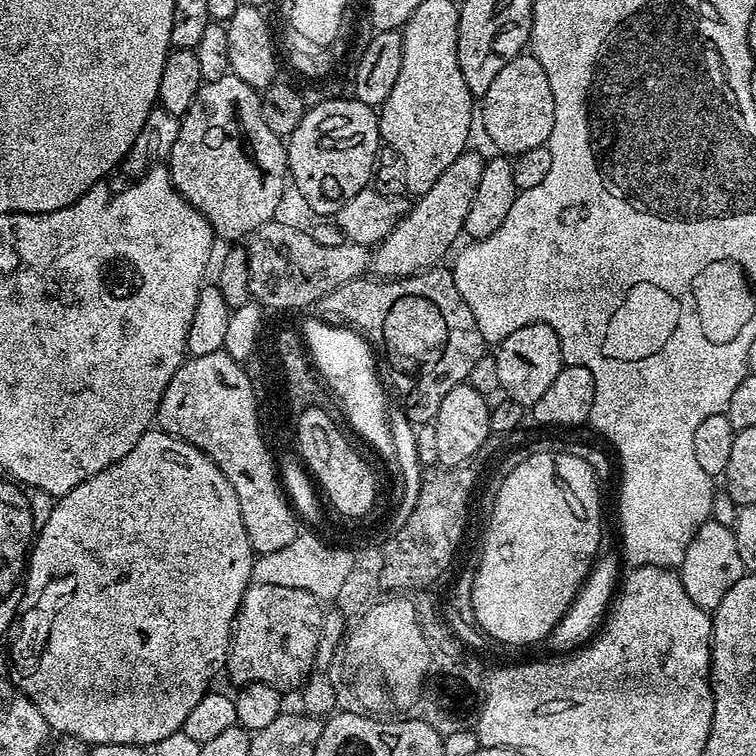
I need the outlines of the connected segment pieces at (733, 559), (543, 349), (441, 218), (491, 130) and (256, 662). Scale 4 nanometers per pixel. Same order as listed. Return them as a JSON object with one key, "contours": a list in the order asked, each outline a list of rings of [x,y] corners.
{"contours":[[[[709,519],[697,530],[690,546],[684,551],[683,562],[678,572],[686,594],[693,598],[699,608],[707,612],[716,610],[726,592],[746,572],[738,553],[733,529],[715,520]]],[[[527,324],[505,340],[499,341],[494,355],[498,362],[498,382],[503,395],[509,400],[531,406],[546,394],[554,378],[558,378],[561,368],[565,367],[562,346],[558,334],[548,324]]],[[[461,152],[450,166],[430,186],[430,190],[419,193],[417,204],[409,207],[408,213],[394,226],[394,230],[379,244],[375,245],[371,267],[380,278],[413,276],[416,272],[431,270],[441,263],[448,251],[453,251],[452,243],[461,239],[464,219],[470,214],[470,202],[474,202],[474,190],[482,179],[485,157],[476,152]]],[[[521,54],[510,58],[510,62],[506,62],[506,66],[502,66],[498,74],[494,74],[482,98],[482,104],[484,104],[484,132],[492,139],[497,153],[511,158],[522,154],[522,150],[534,150],[534,146],[547,145],[554,130],[554,90],[551,89],[550,78],[536,55]]],[[[253,583],[244,591],[244,601],[236,613],[232,634],[232,649],[228,651],[226,673],[236,686],[269,684],[281,690],[299,689],[313,675],[315,651],[318,650],[320,627],[323,626],[325,609],[314,594],[306,590],[294,590],[290,586]]]]}

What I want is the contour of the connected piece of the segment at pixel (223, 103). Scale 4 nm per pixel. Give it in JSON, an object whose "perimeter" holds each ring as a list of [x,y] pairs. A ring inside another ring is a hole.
{"perimeter":[[[226,75],[217,80],[205,80],[200,85],[198,94],[194,98],[194,102],[190,102],[190,106],[184,111],[184,115],[180,117],[180,129],[178,130],[178,142],[174,142],[174,146],[170,150],[170,154],[166,158],[166,167],[170,175],[172,175],[172,185],[176,187],[182,194],[182,198],[186,198],[186,202],[190,202],[190,206],[194,206],[204,215],[210,222],[213,233],[217,237],[220,236],[224,240],[232,240],[228,242],[240,242],[245,238],[251,237],[257,228],[261,228],[263,224],[269,224],[271,220],[277,219],[280,208],[280,199],[284,196],[284,180],[289,179],[288,175],[288,150],[285,141],[278,134],[274,134],[274,130],[270,130],[270,126],[266,126],[266,118],[262,118],[262,106],[260,105],[261,93],[257,89],[250,87],[242,78],[234,75]]]}

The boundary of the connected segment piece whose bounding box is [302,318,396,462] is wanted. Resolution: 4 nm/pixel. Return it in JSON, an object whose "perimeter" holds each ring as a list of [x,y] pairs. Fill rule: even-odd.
{"perimeter":[[[310,318],[305,322],[302,339],[316,372],[326,381],[335,399],[336,396],[340,399],[353,430],[358,435],[365,436],[380,451],[382,459],[395,461],[394,438],[391,437],[389,424],[390,412],[389,409],[384,409],[386,388],[378,375],[378,364],[369,341],[350,328],[326,324],[317,318]]]}

